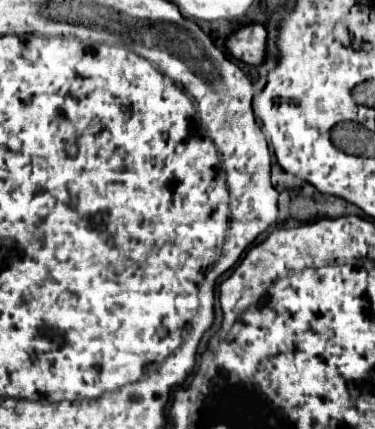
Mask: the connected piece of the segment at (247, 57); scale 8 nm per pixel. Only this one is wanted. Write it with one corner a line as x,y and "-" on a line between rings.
249,24
227,40
227,50
241,62
259,66
267,58
267,30
263,24

